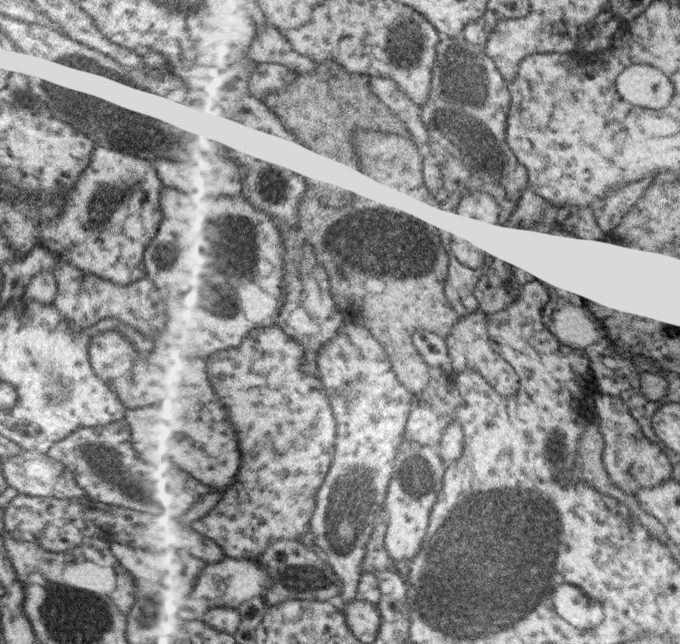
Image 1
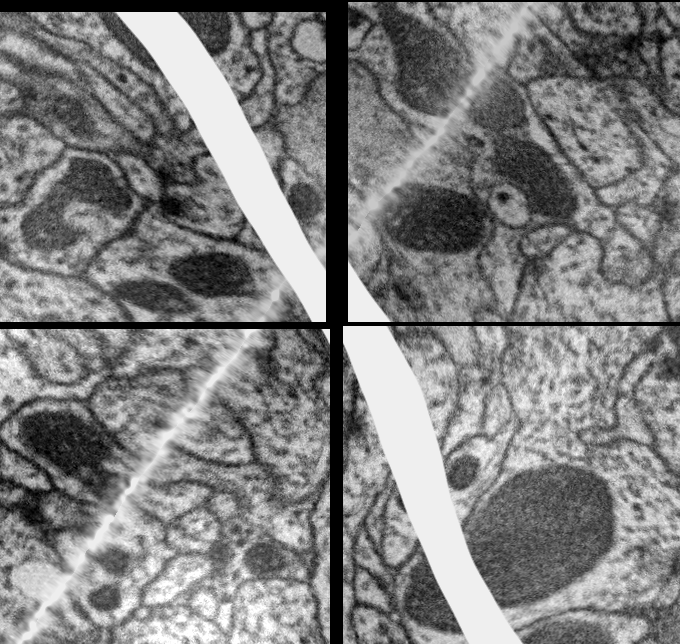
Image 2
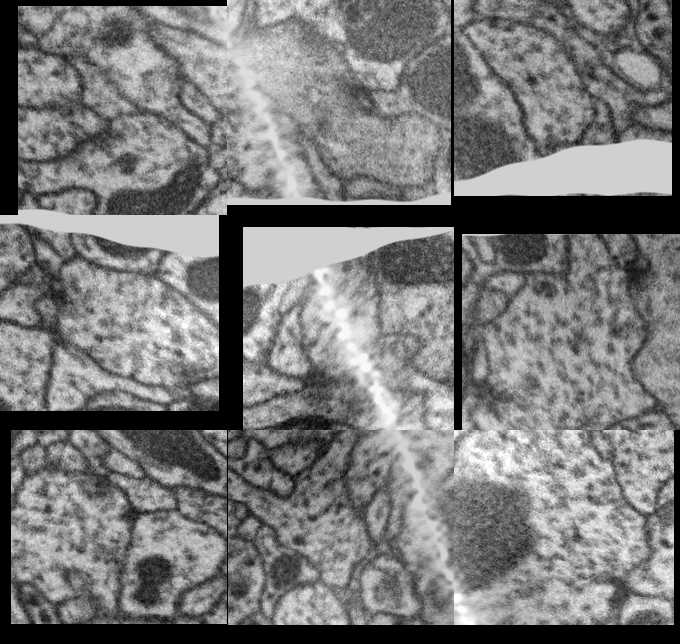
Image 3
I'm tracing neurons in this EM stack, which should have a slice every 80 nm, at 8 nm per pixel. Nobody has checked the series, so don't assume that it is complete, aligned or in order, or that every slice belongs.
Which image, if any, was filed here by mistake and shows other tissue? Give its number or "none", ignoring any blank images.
none

